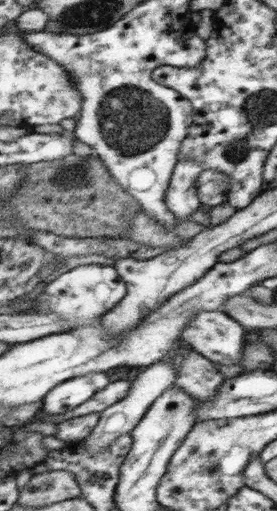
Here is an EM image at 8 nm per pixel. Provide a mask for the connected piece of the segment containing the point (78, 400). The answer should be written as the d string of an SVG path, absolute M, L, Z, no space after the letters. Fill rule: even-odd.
M107 371L91 372L72 380L65 380L45 397L43 413L60 415L63 412L71 411L73 407L81 406L94 395L104 391L105 386L110 383Z

